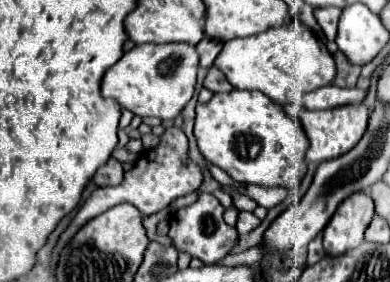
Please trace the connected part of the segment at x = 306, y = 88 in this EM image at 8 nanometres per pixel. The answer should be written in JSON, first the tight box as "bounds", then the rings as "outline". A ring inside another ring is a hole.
{"bounds":[214,20,336,118],"outline":[[[288,20],[286,26],[270,28],[268,32],[254,34],[248,38],[234,38],[224,42],[220,56],[214,66],[218,66],[230,84],[240,90],[260,90],[274,102],[282,105],[290,118],[298,116],[298,102],[288,102],[290,98],[300,98],[322,86],[328,86],[336,78],[336,64],[326,46],[316,40],[316,36],[300,24],[300,20]]]}

